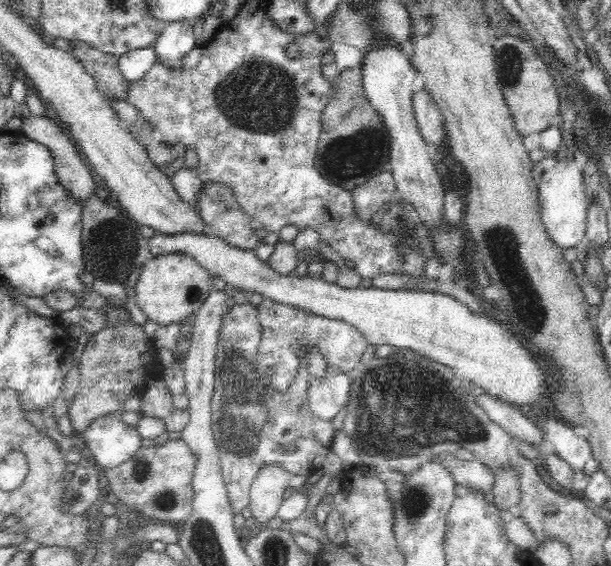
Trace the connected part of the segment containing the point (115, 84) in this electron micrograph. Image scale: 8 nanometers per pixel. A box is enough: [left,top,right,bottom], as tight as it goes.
[70,41,130,101]

